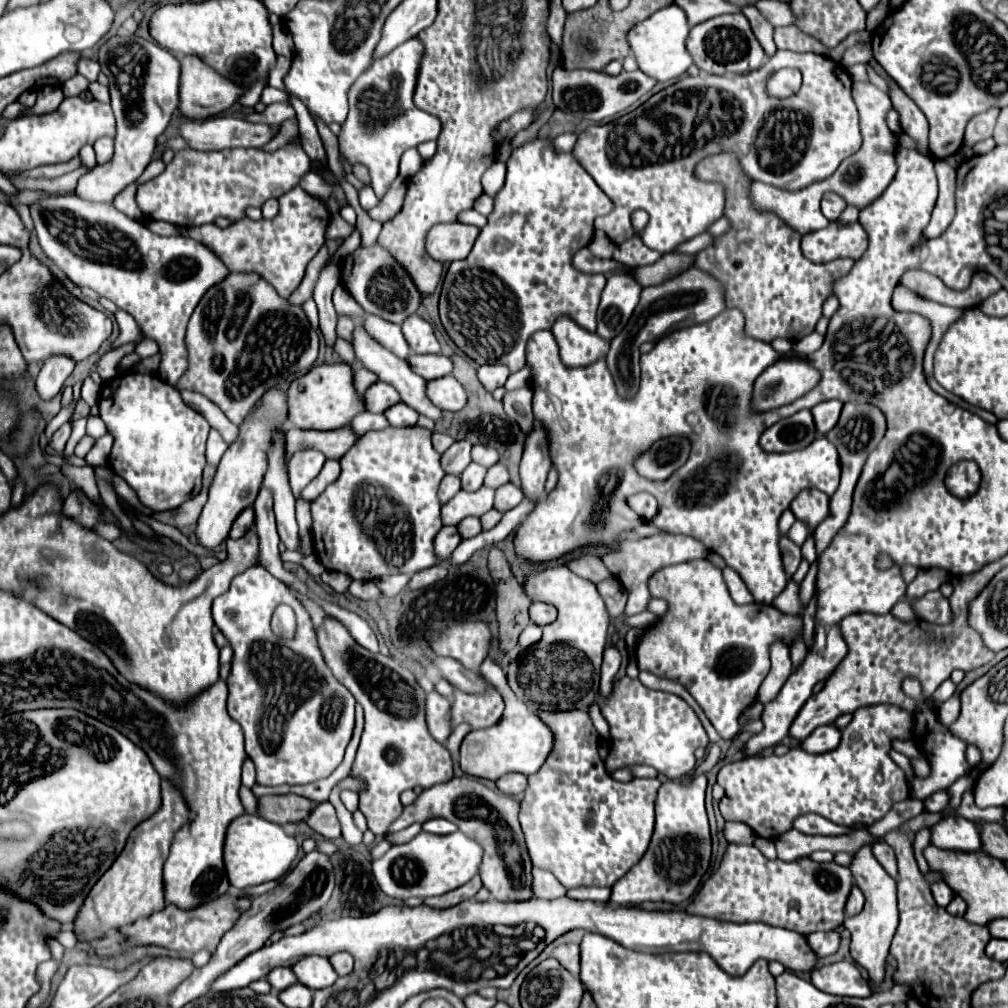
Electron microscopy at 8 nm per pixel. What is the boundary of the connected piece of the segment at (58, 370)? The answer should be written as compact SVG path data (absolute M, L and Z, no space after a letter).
M55 354L53 358L47 358L39 376L37 376L37 380L35 380L37 382L37 392L41 394L41 398L49 400L55 394L59 394L63 382L73 372L73 368L75 368L75 360L71 356Z

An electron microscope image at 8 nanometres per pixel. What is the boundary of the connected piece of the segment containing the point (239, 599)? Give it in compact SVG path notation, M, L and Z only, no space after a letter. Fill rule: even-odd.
M251 566L237 574L229 590L213 600L213 620L233 646L231 680L229 686L229 716L241 724L245 734L245 752L255 762L257 784L283 786L283 784L307 784L323 776L329 776L343 760L345 748L351 740L355 726L356 700L333 672L323 662L317 634L311 630L311 618L305 606L291 594L291 590L275 580L263 566ZM279 604L289 604L297 616L297 632L293 638L281 638L271 632L271 616Z

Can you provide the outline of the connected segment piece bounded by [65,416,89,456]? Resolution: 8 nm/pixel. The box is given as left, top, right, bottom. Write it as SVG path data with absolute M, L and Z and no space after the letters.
M89 416L73 420L73 424L71 424L71 428L73 428L73 432L71 432L71 438L69 438L69 442L67 442L67 446L65 446L65 456L71 456L73 454L73 448L79 444L79 440L83 438L86 434L86 423Z

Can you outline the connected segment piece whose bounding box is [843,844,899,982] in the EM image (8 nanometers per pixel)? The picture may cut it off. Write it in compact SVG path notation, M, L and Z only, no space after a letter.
M865 844L861 850L857 850L851 872L855 882L865 894L865 908L851 918L845 918L843 926L851 932L851 956L855 962L859 962L867 972L871 982L883 982L885 978L885 960L889 956L889 944L897 928L897 882L881 868L881 864L875 860L871 846Z

